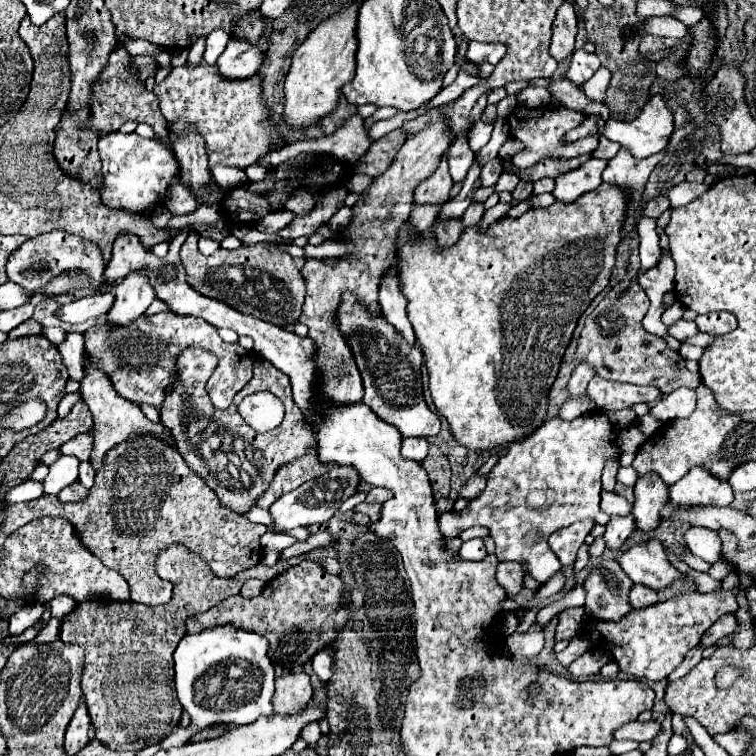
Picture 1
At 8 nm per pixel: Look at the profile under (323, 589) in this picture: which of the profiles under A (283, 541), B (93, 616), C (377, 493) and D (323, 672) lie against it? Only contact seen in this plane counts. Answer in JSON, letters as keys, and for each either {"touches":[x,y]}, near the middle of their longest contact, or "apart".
{"A":"apart","B":{"touches":[207,610]},"C":"apart","D":{"touches":[318,651]}}

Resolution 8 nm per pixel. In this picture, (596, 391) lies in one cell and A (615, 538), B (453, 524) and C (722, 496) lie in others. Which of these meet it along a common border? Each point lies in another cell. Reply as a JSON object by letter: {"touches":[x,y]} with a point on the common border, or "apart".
{"A":"apart","B":{"touches":[613,410]},"C":"apart"}

